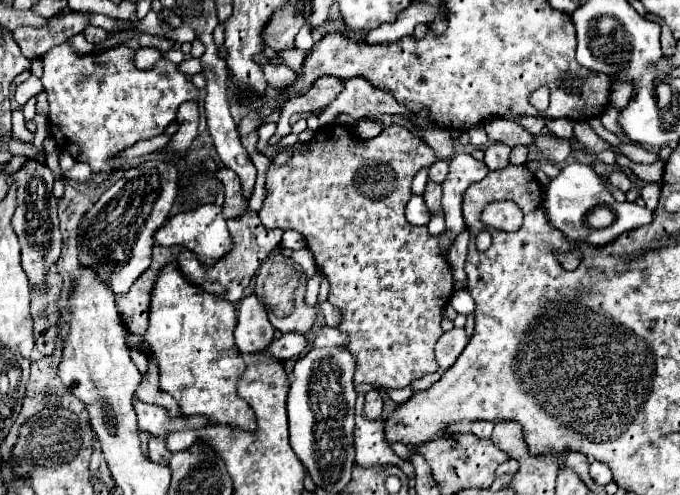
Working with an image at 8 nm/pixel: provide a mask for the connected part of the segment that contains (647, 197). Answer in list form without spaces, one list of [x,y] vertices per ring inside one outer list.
[[[659,182],[640,183],[640,196],[644,199],[646,208],[651,211],[658,205],[660,192],[661,183]]]

